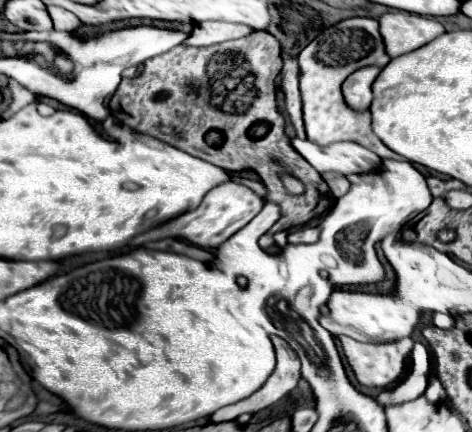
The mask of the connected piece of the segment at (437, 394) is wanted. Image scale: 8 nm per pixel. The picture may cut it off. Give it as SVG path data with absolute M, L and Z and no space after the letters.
M436 376L430 378L430 384L428 384L428 390L426 390L424 396L432 404L444 404L446 402L446 392L444 392L444 388L442 388L442 384L440 384L440 380Z

